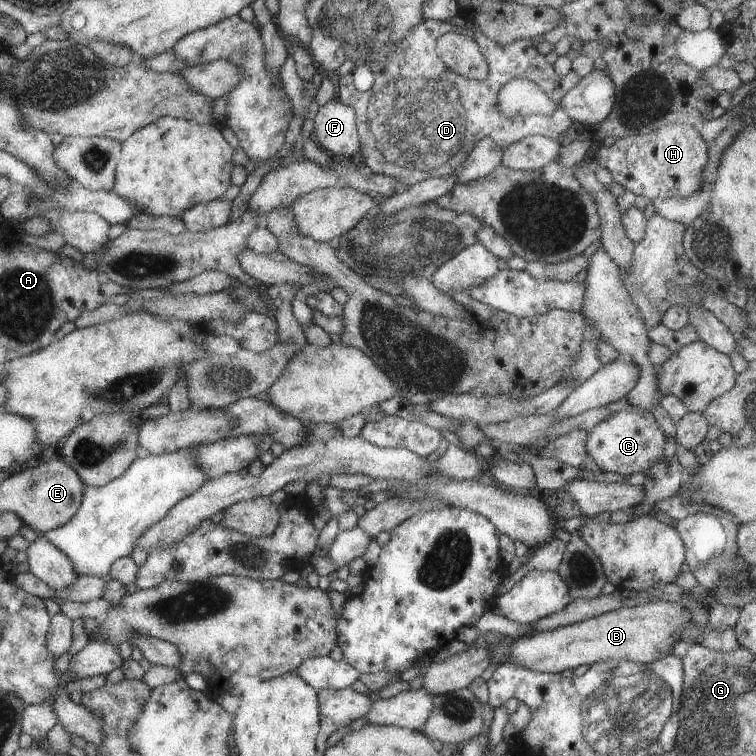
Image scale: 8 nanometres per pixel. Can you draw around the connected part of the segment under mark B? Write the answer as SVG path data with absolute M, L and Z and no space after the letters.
M651 600L634 607L621 607L555 630L521 636L511 645L506 662L544 673L561 673L580 664L587 666L607 659L652 663L669 656L669 648L675 644L675 634L684 620L690 620L690 616L679 602Z

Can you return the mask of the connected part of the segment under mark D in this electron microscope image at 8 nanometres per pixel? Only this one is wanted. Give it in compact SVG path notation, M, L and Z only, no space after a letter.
M423 19L410 30L410 33L406 34L406 37L395 44L394 52L390 53L385 59L356 64L354 70L347 72L342 78L337 78L339 100L355 109L359 142L361 143L359 150L361 156L363 156L362 167L371 173L392 176L401 182L403 187L415 184L427 177L443 176L453 173L455 169L460 169L470 150L483 137L494 139L503 149L529 135L541 135L555 141L559 134L565 132L573 121L561 106L558 106L549 115L517 115L511 118L503 116L498 109L496 102L499 89L515 77L545 86L548 97L557 104L561 102L566 92L579 82L580 77L572 69L565 76L557 75L553 71L553 67L545 61L544 56L537 51L535 47L538 43L537 40L519 39L501 46L483 36L483 33L465 30L463 34L467 34L467 37L473 36L479 46L491 46L493 48L493 68L489 68L489 74L479 82L475 79L466 79L461 75L456 75L443 64L436 53L436 38L447 33L447 28L455 28L455 25L446 21Z

